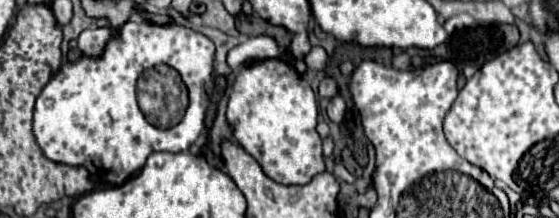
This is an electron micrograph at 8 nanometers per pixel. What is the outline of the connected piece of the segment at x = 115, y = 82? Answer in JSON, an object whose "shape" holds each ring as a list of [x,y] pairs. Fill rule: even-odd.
{"shape":[[[127,21],[119,29],[119,39],[111,39],[105,47],[105,53],[99,59],[81,57],[75,63],[65,63],[57,75],[45,85],[41,95],[35,103],[33,113],[33,133],[37,137],[37,143],[47,159],[65,163],[65,165],[81,165],[81,159],[87,159],[87,165],[93,165],[93,175],[103,179],[109,185],[123,185],[133,173],[137,173],[147,157],[155,151],[167,151],[167,153],[181,153],[187,151],[203,133],[205,129],[205,79],[211,79],[213,73],[213,53],[215,45],[205,35],[179,25],[153,25],[149,21]],[[159,63],[167,63],[175,67],[185,81],[189,81],[189,109],[187,117],[171,129],[157,129],[149,125],[137,105],[135,99],[135,83],[139,75]]]}

